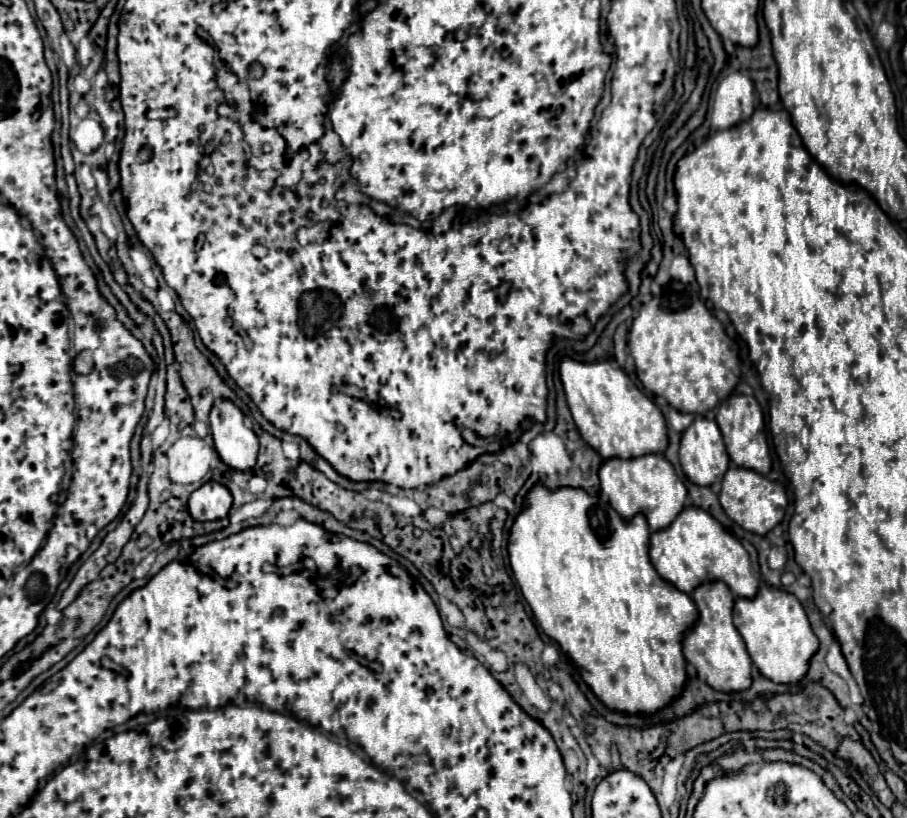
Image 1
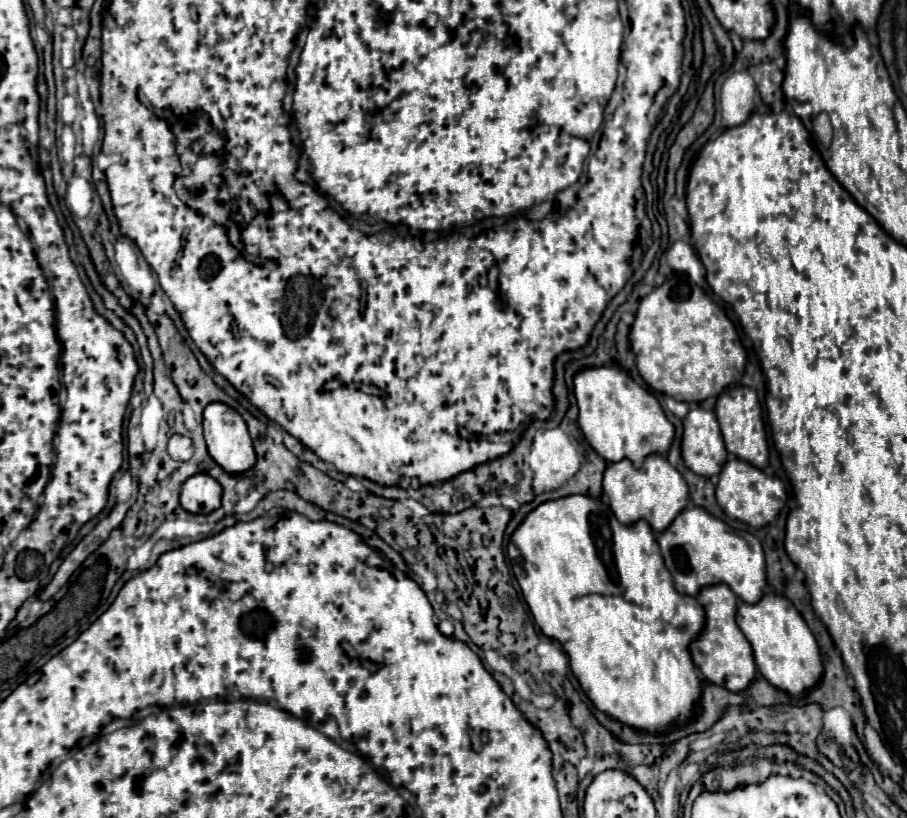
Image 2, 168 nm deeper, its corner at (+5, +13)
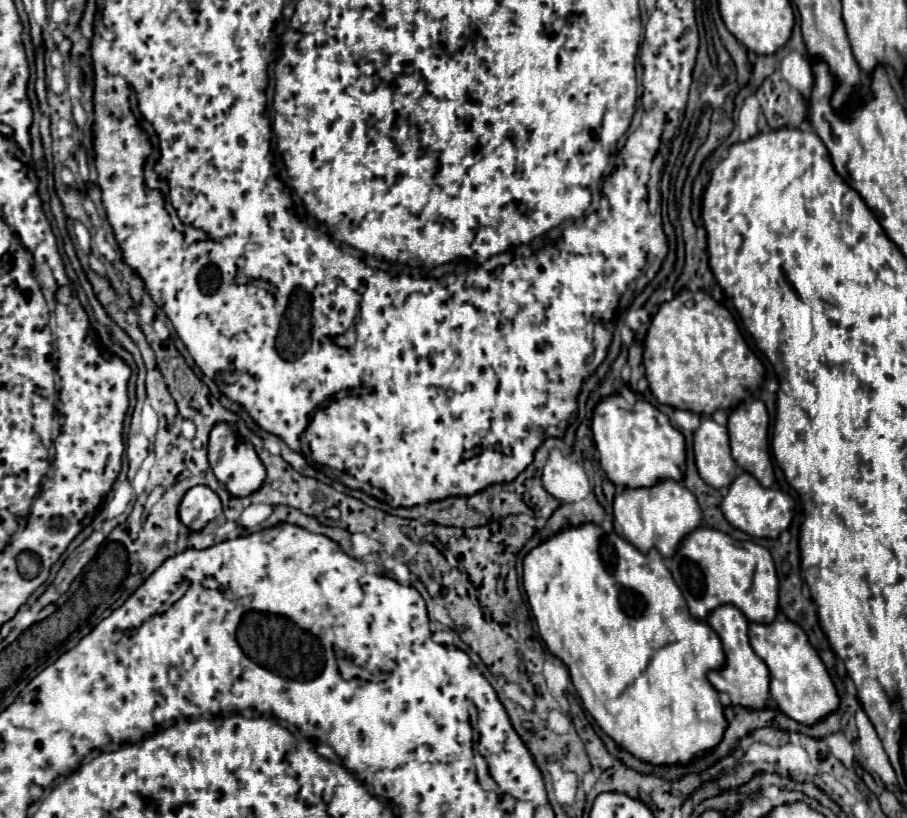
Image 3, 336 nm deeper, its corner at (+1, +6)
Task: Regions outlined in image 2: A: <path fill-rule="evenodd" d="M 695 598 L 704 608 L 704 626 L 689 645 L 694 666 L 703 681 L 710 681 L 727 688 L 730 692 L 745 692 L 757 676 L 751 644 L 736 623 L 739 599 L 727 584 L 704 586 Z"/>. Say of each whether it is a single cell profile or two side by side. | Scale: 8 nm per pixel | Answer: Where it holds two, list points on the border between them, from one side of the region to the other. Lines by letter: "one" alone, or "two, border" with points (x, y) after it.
A: one

